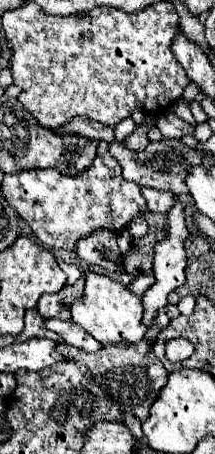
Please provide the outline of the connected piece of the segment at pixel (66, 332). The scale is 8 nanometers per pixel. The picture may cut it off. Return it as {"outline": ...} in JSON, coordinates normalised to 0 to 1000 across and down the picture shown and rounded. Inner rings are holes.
{"outline":[[[214,703],[214,725],[223,729],[251,729],[288,742],[288,751],[381,769],[381,773],[456,773],[465,769],[465,756],[428,742],[428,738],[400,738],[400,729],[381,729],[381,720],[363,720],[335,703],[326,707],[279,707],[279,703]]]}

